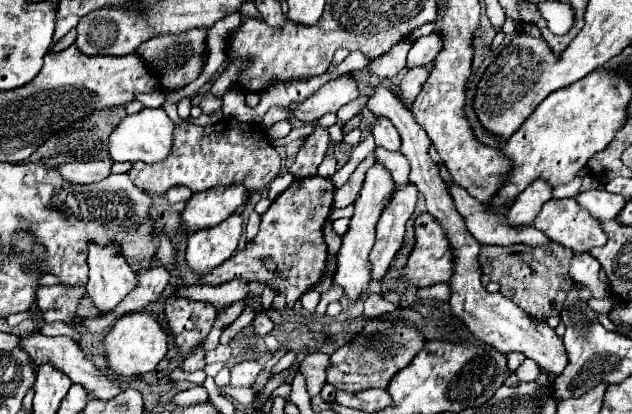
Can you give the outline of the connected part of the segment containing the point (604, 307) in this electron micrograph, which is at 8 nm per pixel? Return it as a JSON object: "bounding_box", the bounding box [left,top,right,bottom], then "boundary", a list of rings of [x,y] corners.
{"bounding_box":[587,298,613,314],"boundary":[[[591,298],[588,300],[587,304],[596,312],[596,313],[603,313],[603,314],[609,314],[609,312],[613,308],[613,304],[611,301],[609,301],[608,298],[604,299],[596,299]]]}

